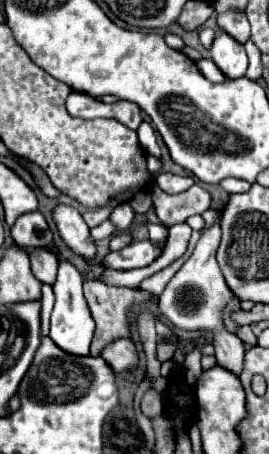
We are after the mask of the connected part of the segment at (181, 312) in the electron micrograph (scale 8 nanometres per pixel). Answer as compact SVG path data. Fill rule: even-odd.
M217 219L217 223L201 235L191 257L185 261L185 265L175 273L175 277L169 281L165 291L159 295L159 313L179 329L211 331L215 335L213 347L215 347L217 363L221 363L225 369L231 369L235 375L239 375L243 369L245 347L243 347L243 341L239 337L235 337L233 333L229 333L223 323L223 311L225 311L227 303L237 297L225 283L223 273L215 261L215 251L217 251L219 239L221 239L221 229L219 229L219 219Z

